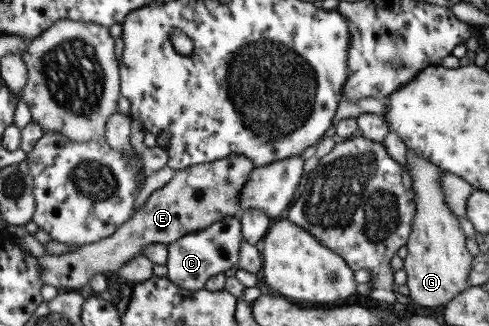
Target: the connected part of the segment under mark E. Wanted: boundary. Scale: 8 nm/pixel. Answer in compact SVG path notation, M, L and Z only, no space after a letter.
M234 154L219 161L201 163L183 170L177 170L171 182L167 186L153 192L147 199L147 202L137 210L130 220L109 238L104 238L96 243L82 245L79 250L72 250L65 254L48 254L47 256L39 257L44 284L53 285L57 288L62 286L68 288L68 290L79 289L81 286L90 284L91 279L99 273L110 274L118 272L131 259L142 255L143 246L147 246L147 244L159 242L168 246L172 242L183 238L183 236L187 236L187 234L209 228L209 226L225 220L227 217L241 216L240 194L255 167L256 164L247 156Z

